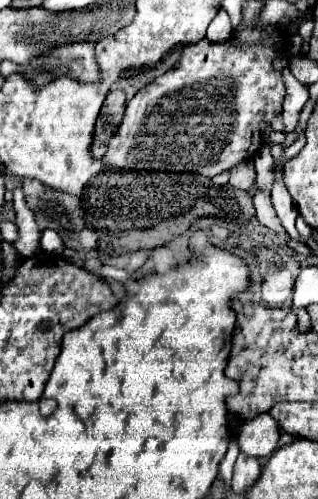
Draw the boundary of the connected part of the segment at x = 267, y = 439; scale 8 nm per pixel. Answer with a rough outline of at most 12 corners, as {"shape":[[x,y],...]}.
{"shape":[[259,414],[239,428],[241,450],[269,456],[279,440],[279,426]]}

